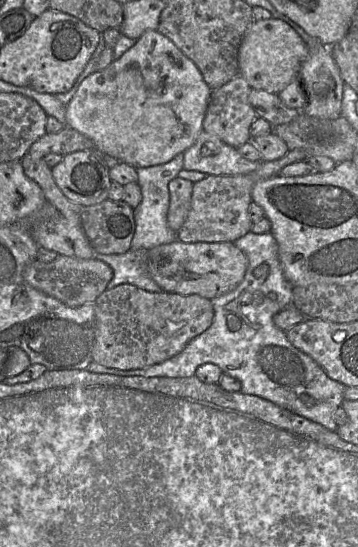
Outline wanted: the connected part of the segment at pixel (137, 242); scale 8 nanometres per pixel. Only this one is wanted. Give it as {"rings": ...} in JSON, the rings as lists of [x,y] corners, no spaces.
{"rings":[[[178,154],[172,160],[163,164],[136,168],[137,183],[141,188],[142,200],[134,209],[135,233],[131,241],[131,249],[150,250],[156,246],[177,240],[176,232],[169,227],[167,222],[170,197],[168,184],[173,178],[178,177],[182,169],[183,154]]]}

